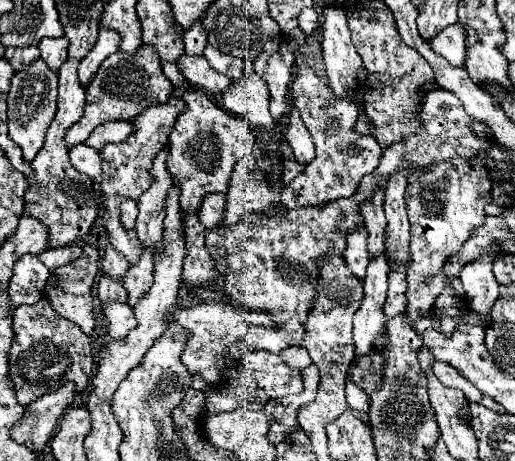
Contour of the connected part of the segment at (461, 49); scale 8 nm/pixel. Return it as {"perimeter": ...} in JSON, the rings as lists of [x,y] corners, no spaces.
{"perimeter":[[[460,24],[444,28],[438,36],[430,40],[434,52],[442,54],[452,66],[464,66],[466,52],[468,52],[468,36],[464,36],[464,28]]]}

